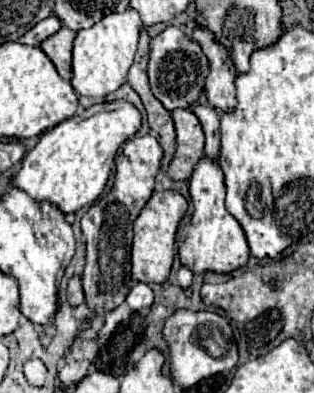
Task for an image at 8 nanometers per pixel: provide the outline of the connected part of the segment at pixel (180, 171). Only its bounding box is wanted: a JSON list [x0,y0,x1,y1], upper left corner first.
[167,110,205,180]

